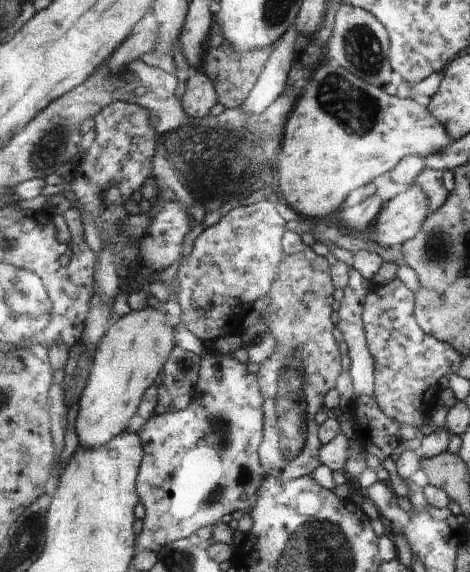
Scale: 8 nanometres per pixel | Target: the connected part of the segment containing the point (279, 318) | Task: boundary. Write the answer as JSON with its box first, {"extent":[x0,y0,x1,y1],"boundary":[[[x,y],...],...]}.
{"extent":[260,231,342,481],"boundary":[[[286,231],[286,257],[280,265],[280,281],[274,285],[272,303],[270,307],[276,309],[276,315],[272,317],[274,333],[278,337],[278,353],[270,357],[270,361],[264,363],[260,377],[262,377],[262,389],[266,389],[266,441],[260,447],[262,465],[266,465],[268,477],[278,477],[280,481],[290,481],[294,477],[310,475],[320,463],[322,463],[322,439],[318,437],[320,427],[314,421],[314,415],[324,407],[324,395],[336,387],[336,379],[342,373],[340,363],[340,349],[338,341],[334,339],[334,321],[332,321],[332,303],[334,303],[334,283],[332,283],[332,265],[326,257],[320,257],[314,253],[312,247],[308,247],[302,237],[294,231]]]}

